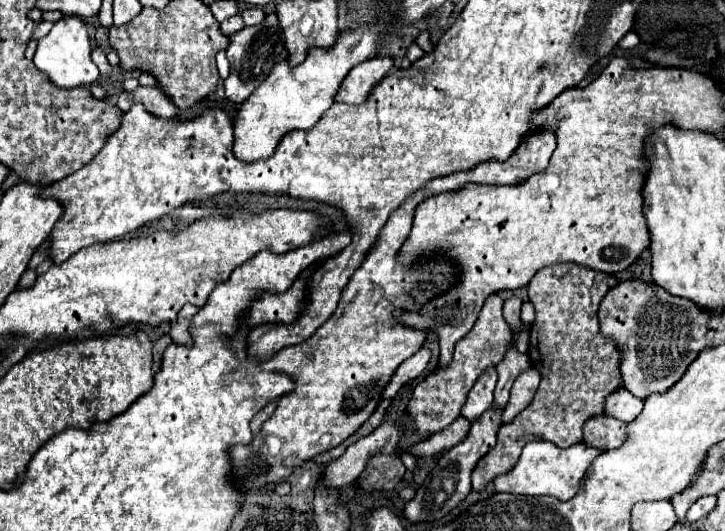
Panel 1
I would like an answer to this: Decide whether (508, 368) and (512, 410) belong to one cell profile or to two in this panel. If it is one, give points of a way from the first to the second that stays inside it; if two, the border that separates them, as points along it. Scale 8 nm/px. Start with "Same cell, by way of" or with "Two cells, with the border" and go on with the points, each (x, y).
Two cells, with the border (504, 408), (509, 401), (510, 391), (515, 378), (522, 375), (524, 371), (527, 371), (527, 368), (532, 367)

